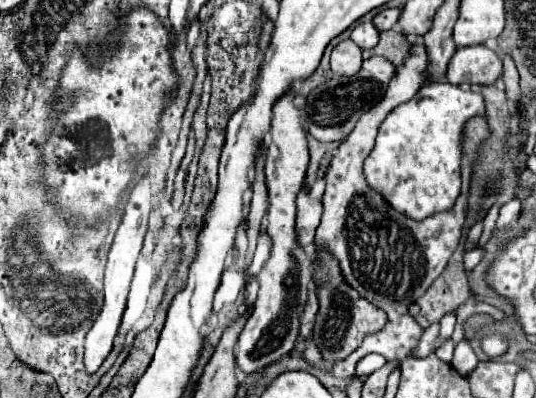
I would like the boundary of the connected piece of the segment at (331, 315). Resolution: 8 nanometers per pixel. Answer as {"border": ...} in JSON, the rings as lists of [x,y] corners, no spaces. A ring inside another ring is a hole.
{"border":[[[321,252],[321,260],[323,260],[323,264],[317,272],[317,280],[321,282],[319,312],[317,312],[313,336],[315,336],[315,344],[323,352],[325,360],[333,360],[333,358],[341,360],[341,358],[347,358],[353,350],[357,350],[367,334],[379,332],[387,324],[387,314],[381,308],[373,306],[371,302],[363,300],[363,296],[359,296],[355,290],[347,288],[347,284],[343,284],[343,278],[339,276],[337,260],[333,256]]]}

